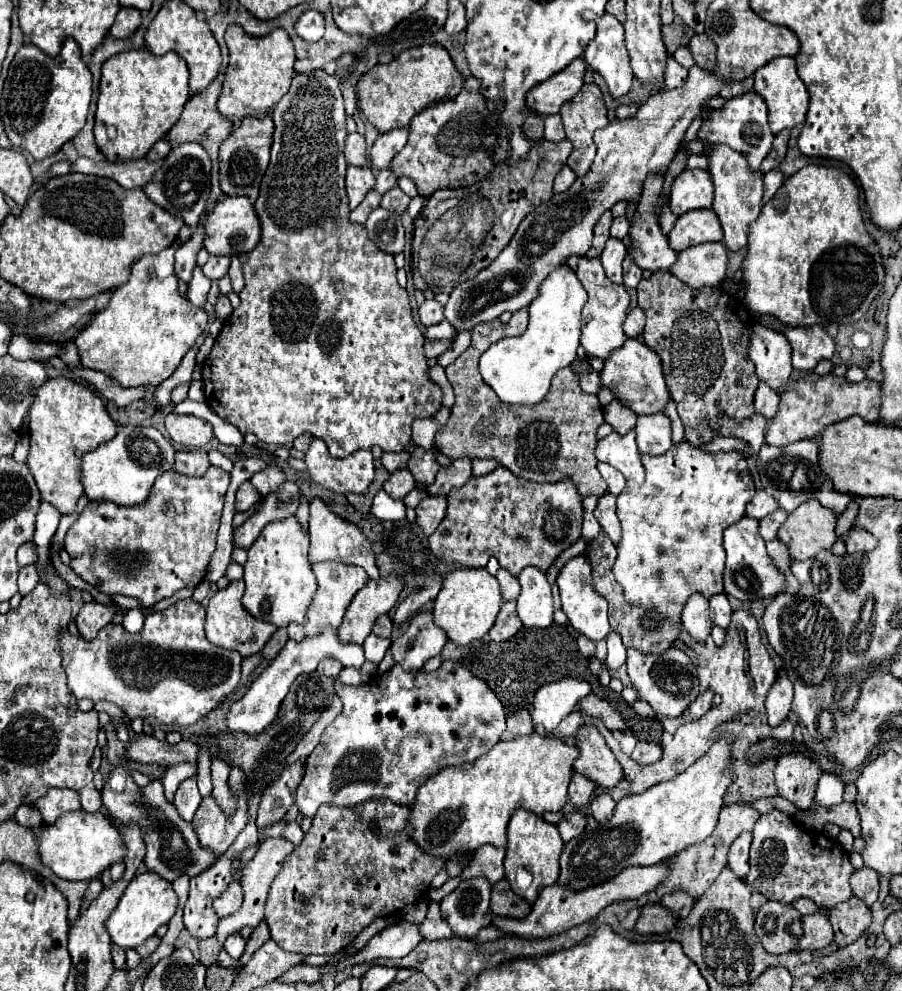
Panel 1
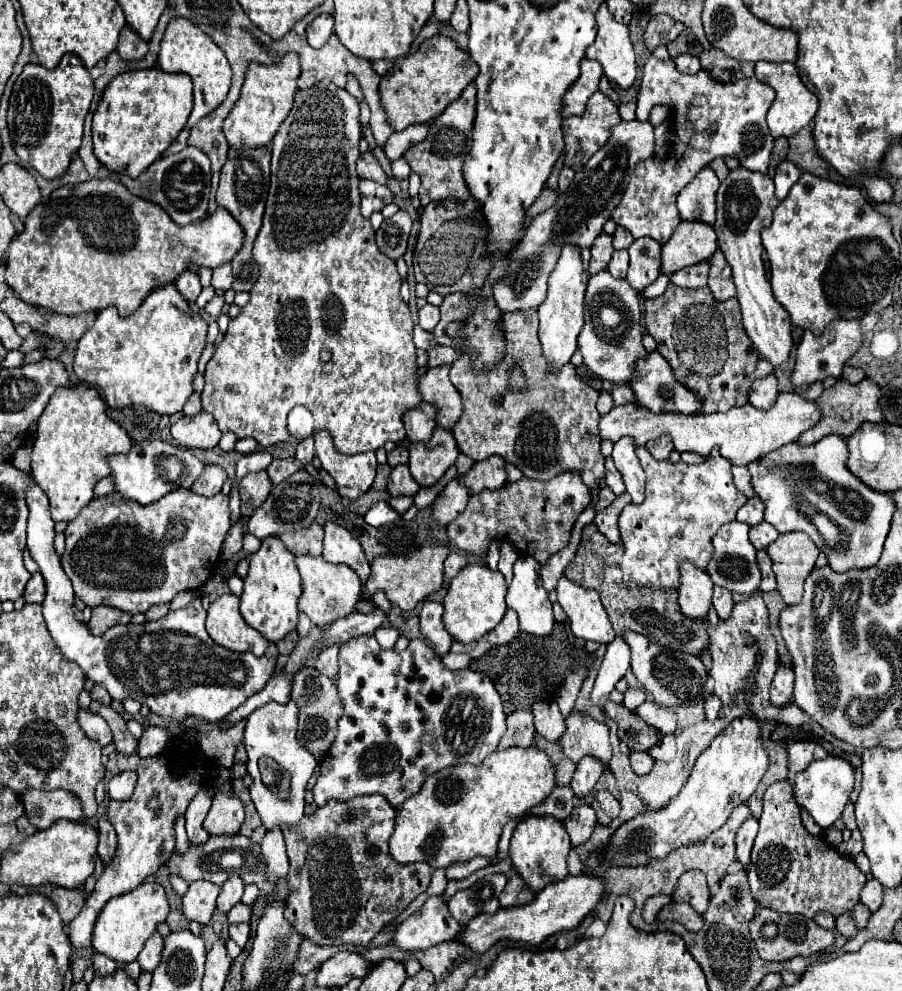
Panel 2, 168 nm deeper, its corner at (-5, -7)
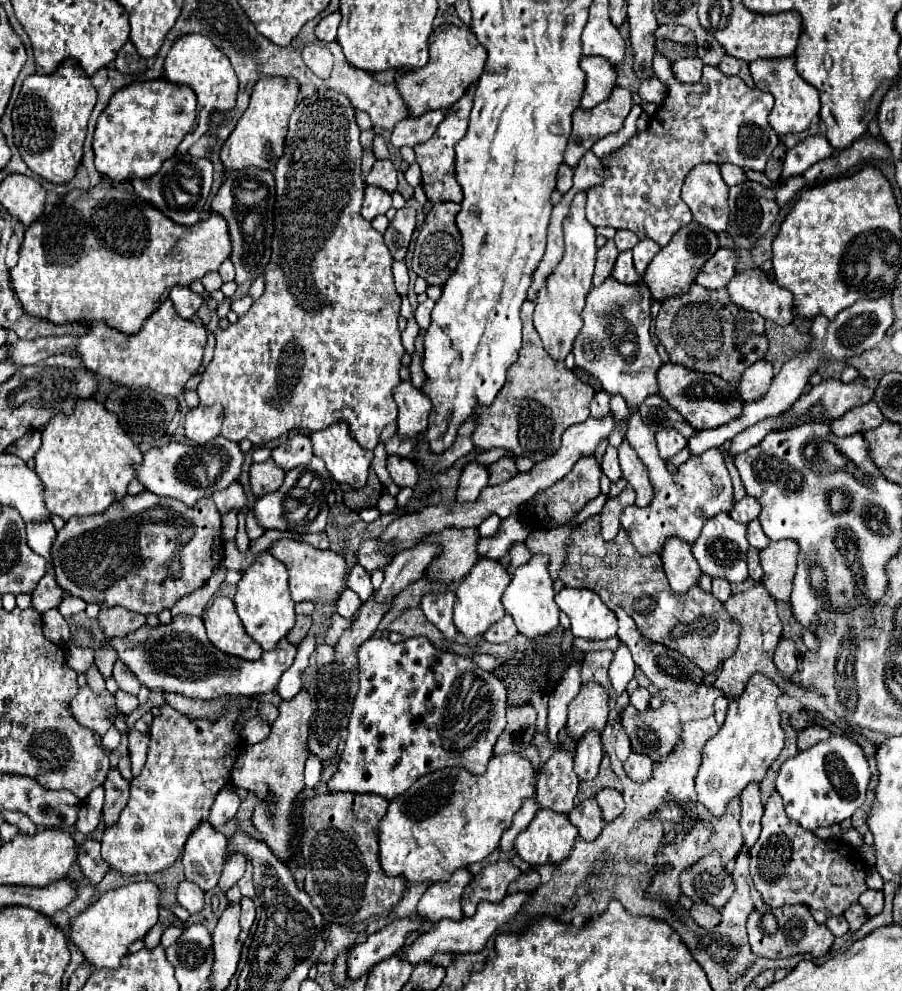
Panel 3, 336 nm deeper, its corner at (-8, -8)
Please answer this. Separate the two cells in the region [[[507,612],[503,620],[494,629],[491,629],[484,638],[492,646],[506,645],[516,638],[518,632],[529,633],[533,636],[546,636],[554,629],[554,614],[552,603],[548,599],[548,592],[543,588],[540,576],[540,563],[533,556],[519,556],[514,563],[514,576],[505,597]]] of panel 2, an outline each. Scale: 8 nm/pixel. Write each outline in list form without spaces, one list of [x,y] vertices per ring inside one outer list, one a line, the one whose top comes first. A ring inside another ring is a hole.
[[[519,556],[514,563],[514,576],[505,597],[506,605],[517,612],[520,632],[533,636],[546,636],[554,629],[554,614],[548,592],[543,588],[540,576],[540,563],[533,556]]]
[[[507,608],[507,612],[503,616],[503,620],[494,629],[491,629],[484,638],[487,639],[492,646],[506,645],[516,638],[520,632],[517,612]]]

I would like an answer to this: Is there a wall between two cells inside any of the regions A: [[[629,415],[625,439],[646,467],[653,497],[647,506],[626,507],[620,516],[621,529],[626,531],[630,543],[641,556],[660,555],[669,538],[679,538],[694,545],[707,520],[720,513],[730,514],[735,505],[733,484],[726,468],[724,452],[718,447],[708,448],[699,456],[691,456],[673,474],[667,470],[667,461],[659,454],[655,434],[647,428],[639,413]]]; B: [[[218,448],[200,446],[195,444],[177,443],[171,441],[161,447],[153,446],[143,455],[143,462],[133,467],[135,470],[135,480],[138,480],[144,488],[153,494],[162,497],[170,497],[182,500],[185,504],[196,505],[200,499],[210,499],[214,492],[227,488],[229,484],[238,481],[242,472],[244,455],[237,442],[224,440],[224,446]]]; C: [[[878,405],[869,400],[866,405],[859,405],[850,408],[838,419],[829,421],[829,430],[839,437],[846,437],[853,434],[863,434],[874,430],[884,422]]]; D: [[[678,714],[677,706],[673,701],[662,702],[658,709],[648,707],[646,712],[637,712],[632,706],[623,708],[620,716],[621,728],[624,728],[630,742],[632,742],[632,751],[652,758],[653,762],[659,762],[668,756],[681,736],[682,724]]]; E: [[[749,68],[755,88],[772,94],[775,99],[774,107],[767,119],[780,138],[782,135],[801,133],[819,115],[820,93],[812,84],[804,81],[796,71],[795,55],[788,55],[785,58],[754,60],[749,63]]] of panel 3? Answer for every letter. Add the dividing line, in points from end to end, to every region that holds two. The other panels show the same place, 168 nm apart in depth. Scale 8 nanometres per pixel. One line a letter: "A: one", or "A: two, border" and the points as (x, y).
A: one
B: one
C: one
D: one
E: one

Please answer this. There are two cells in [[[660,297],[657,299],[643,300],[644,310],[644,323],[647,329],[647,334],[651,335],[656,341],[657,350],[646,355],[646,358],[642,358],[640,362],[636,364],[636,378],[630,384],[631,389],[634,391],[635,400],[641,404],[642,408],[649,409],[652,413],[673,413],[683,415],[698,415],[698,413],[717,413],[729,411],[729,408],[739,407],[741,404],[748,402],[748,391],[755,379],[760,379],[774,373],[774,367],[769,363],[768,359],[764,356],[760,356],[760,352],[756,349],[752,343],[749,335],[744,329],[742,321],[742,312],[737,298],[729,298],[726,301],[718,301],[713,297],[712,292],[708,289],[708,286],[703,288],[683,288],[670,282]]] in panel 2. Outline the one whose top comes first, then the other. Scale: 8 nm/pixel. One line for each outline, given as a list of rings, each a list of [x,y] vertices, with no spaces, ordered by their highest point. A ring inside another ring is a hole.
[[[670,282],[666,289],[657,299],[643,300],[643,316],[647,334],[655,339],[657,352],[669,363],[677,381],[701,397],[701,413],[723,413],[729,411],[729,408],[748,402],[748,391],[753,381],[774,373],[774,367],[768,359],[760,356],[752,339],[747,335],[739,300],[729,298],[726,301],[718,301],[708,286],[683,288]]]
[[[657,350],[637,362],[636,378],[630,386],[634,391],[635,400],[641,404],[642,408],[649,409],[652,413],[698,415],[702,409],[701,397],[677,381],[671,366]]]

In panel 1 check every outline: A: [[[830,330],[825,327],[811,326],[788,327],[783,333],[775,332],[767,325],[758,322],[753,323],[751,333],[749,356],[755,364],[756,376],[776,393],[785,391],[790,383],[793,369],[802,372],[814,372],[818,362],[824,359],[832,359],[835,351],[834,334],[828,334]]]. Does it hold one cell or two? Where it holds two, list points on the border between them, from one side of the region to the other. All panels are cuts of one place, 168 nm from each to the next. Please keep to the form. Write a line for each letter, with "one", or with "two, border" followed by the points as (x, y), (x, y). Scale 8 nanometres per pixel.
A: two, border (783, 332), (790, 347), (790, 361), (793, 368)

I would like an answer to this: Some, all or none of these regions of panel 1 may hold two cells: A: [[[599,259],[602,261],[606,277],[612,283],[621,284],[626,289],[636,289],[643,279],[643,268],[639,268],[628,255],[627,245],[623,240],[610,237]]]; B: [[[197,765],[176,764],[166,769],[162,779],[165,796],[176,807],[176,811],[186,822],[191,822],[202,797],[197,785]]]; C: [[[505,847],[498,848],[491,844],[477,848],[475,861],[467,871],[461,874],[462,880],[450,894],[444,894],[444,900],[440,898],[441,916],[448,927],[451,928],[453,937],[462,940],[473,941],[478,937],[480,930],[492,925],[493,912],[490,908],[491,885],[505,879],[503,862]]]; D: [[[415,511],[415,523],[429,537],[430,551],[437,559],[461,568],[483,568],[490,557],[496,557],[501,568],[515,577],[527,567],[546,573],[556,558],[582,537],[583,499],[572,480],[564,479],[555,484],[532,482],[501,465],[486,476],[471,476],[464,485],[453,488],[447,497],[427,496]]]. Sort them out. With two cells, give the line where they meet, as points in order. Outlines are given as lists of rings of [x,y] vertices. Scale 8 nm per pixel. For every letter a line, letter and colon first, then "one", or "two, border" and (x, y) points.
A: two, border (627, 254), (622, 262), (623, 284)
B: two, border (194, 776), (186, 777), (177, 786), (172, 796), (172, 801)
C: two, border (462, 878), (484, 876), (491, 884)
D: two, border (447, 497), (446, 511), (443, 518), (428, 536)

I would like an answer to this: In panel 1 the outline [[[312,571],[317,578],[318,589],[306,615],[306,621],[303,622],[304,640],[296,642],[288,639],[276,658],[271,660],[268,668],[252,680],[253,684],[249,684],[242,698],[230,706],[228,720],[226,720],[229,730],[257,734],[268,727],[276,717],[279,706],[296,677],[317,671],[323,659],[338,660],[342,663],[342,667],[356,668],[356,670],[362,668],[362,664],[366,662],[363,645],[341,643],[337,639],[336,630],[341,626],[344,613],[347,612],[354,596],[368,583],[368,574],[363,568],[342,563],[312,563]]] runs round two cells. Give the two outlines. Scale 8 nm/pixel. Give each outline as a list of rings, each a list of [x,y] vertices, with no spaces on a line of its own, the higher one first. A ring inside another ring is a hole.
[[[312,563],[312,571],[317,578],[318,589],[311,608],[303,622],[305,637],[318,636],[325,631],[337,630],[343,622],[344,613],[354,596],[368,583],[369,576],[363,568],[342,563]]]
[[[336,630],[325,631],[318,636],[304,637],[304,640],[300,642],[288,639],[276,658],[271,660],[268,668],[263,670],[264,672],[255,680],[252,680],[253,684],[249,684],[249,688],[242,698],[230,706],[228,720],[226,720],[229,730],[237,733],[257,734],[268,727],[276,717],[279,706],[287,696],[290,685],[296,677],[317,671],[323,659],[338,660],[342,663],[342,667],[356,668],[356,670],[362,668],[362,664],[366,662],[363,645],[341,643],[337,639]]]

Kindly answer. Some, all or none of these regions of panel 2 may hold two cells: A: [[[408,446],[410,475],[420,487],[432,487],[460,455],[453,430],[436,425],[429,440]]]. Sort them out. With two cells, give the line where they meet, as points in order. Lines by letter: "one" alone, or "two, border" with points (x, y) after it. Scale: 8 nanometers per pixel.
A: one

